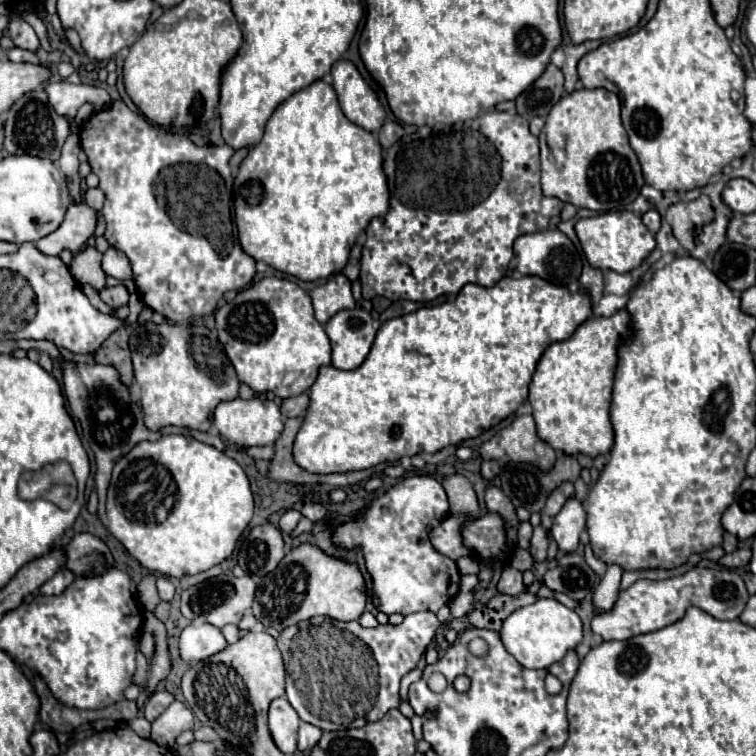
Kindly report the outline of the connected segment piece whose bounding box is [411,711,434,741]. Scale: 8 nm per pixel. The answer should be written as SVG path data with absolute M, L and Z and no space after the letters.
M428 711L425 716L420 717L415 715L411 719L412 731L417 741L423 738L422 725L424 721L428 720L432 716L432 714L434 714L434 711Z

